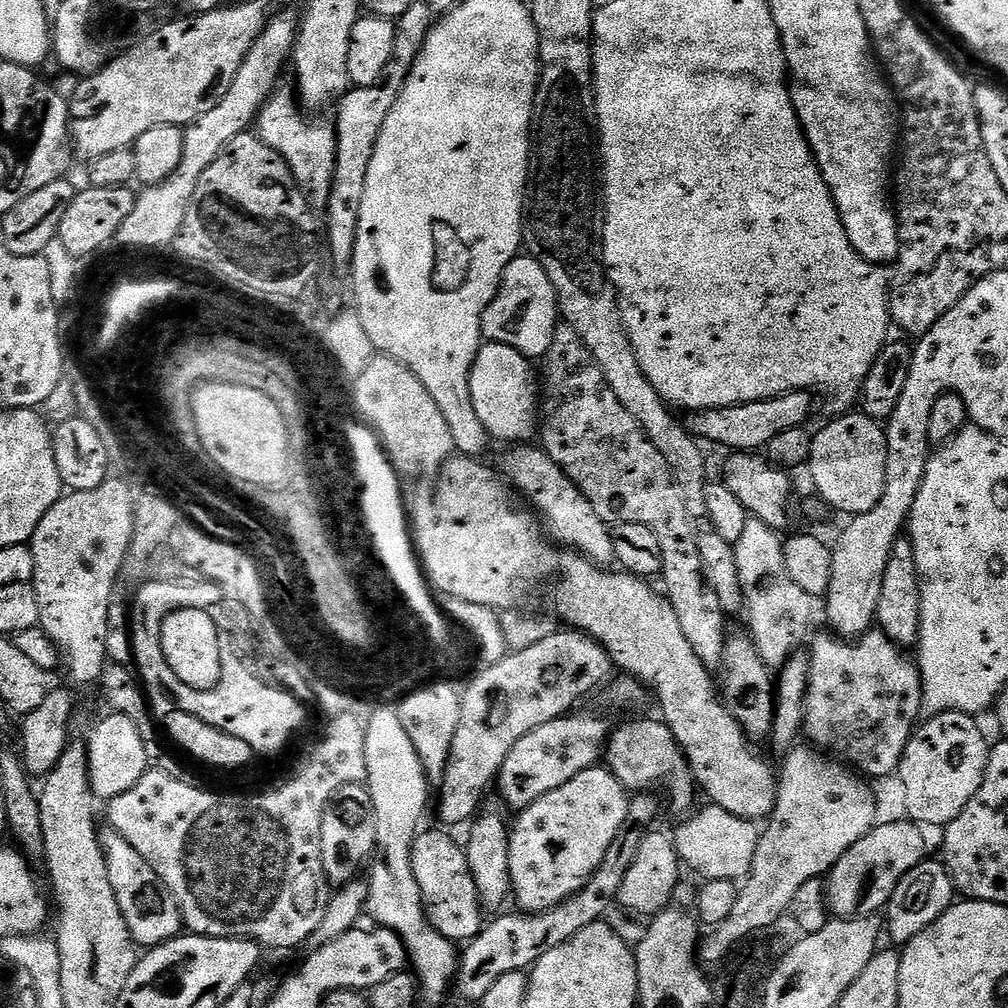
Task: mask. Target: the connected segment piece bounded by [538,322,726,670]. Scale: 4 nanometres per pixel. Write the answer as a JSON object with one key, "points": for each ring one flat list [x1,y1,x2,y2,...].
{"points":[[557,323,554,338,542,358,542,415,539,417,538,439,544,453,558,465,582,490,586,502,594,506,594,514,602,518,609,526,618,524,637,524,646,526,646,530,658,538,658,546,662,550,662,591,668,597,670,606,674,606,674,615,678,617,678,626,682,626,682,634,686,634,686,642,690,642,694,654,702,658,709,670,719,669,724,653,724,620,726,613,718,602,718,594,710,590,706,582,706,574,702,570,702,554,698,554,698,531,691,514,686,510,686,502,682,502,682,494,672,477,670,466,666,466,666,458,654,450,654,442,646,438,646,434,630,418,629,412,614,398,614,390,606,386,606,378,602,378,602,370,598,370,598,362,586,350,582,338,569,324]]}

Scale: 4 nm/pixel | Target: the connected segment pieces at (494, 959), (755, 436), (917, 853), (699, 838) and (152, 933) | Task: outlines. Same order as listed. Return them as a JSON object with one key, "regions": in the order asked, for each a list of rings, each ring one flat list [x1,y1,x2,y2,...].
{"regions":[[[636,794,629,799,626,822,618,830,614,842,610,842,610,850,606,850,603,866,592,875,590,882,586,882,586,886,582,886,582,890,562,903,547,908,545,912,515,914,516,916,500,914,489,919,480,933,473,940,467,941,459,953,454,992,464,1000,479,1002,486,990,490,990,490,986,494,986,494,982,502,978,502,974,531,969,538,958,542,958,542,954,554,950,554,946,562,946,562,942,574,938,578,930,586,930,586,926,601,923,607,917,604,915,607,914,608,907,617,903,616,895,622,888,626,870,630,870,634,856,638,854,638,846,646,835,646,830,655,825,652,823,660,812,660,804,652,796,655,795]],[[811,391,788,392,785,396,776,396,772,400,759,400,749,404,735,404,729,408,718,408,691,417,690,431,701,441,721,444,732,452,759,453,767,449,770,438,783,434,786,430,803,428,812,416]],[[913,821,879,823,856,842,826,876,826,899,833,917,871,916,884,910,904,875,927,854,923,829]],[[713,804,696,813,689,815,677,832,674,832,676,852,681,863,696,872,701,881,741,881,746,879,754,863,754,854,759,840,757,825,750,820,740,819]],[[111,826,101,831,100,846,104,852,104,861,109,871,110,886,114,889,118,899,119,909,126,919,126,926,130,930,133,940,140,946,155,946,164,944,167,940,173,940,181,935,182,921,180,919,180,907,178,902,170,894,168,887,154,874,150,862,122,838]]]}

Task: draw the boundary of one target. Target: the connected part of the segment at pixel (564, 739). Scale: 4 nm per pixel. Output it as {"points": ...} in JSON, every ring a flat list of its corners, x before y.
{"points":[[576,715,559,716,554,722,546,722,546,726,538,726,538,730,530,730,530,734,519,740,514,750,510,750,510,754,506,754,506,760,500,767,498,788,500,784,500,796,510,807,516,808,515,810,526,809,534,802,538,802,538,798,550,794,550,790,566,786,570,778,578,778,582,770,595,768,601,763,604,745,608,743,610,724,600,716]]}

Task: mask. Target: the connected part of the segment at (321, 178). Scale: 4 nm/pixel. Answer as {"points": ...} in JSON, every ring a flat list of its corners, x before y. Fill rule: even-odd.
{"points":[[277,87,260,108,260,115,254,121,255,135,284,159,309,205,316,210,327,209,338,162,336,125,331,119,320,120,324,118,313,118,306,114,297,93,291,87,284,87]]}

